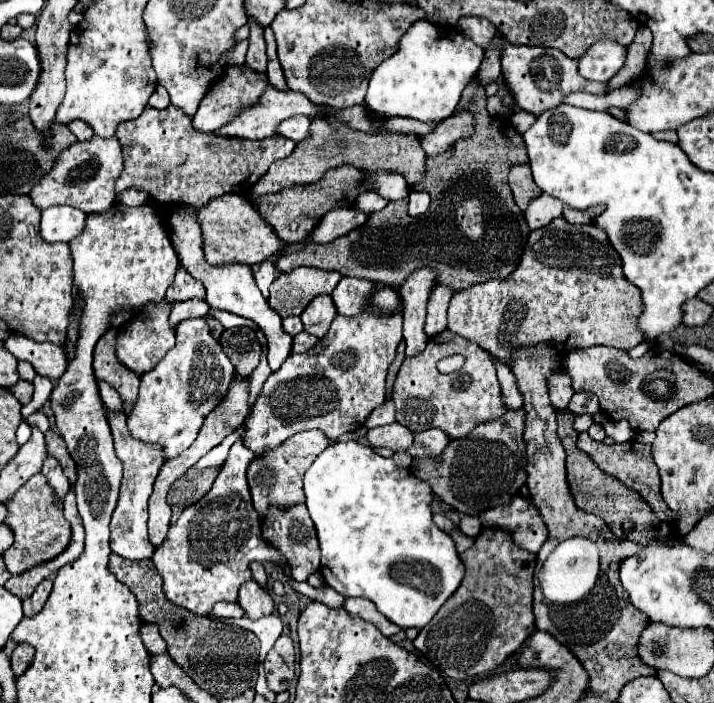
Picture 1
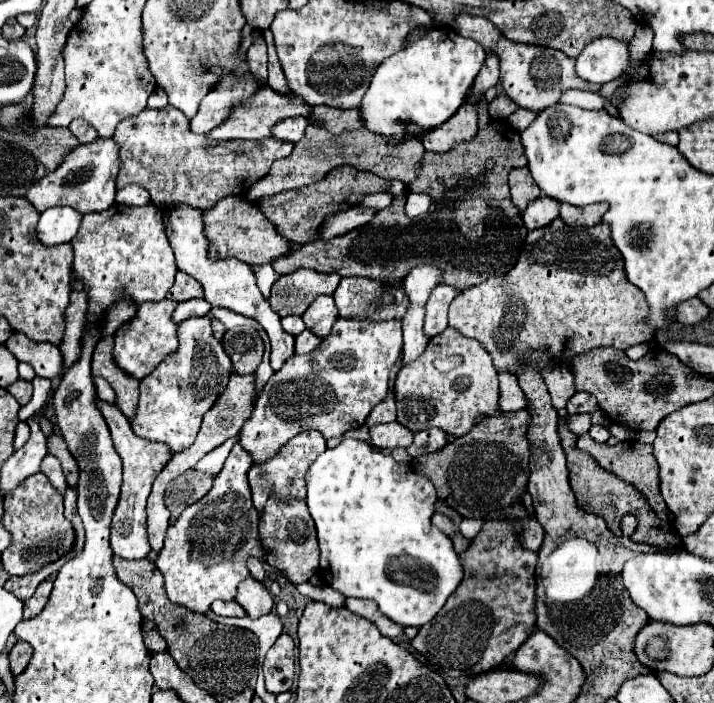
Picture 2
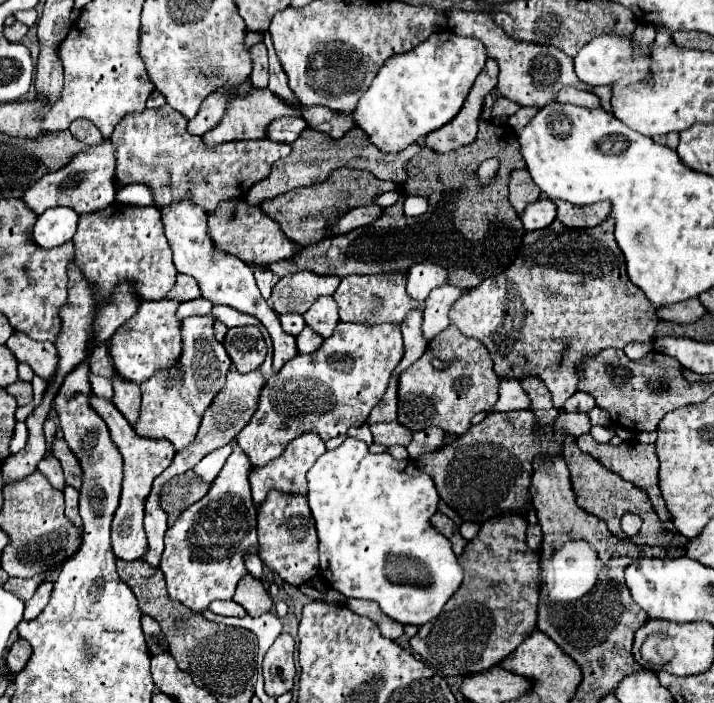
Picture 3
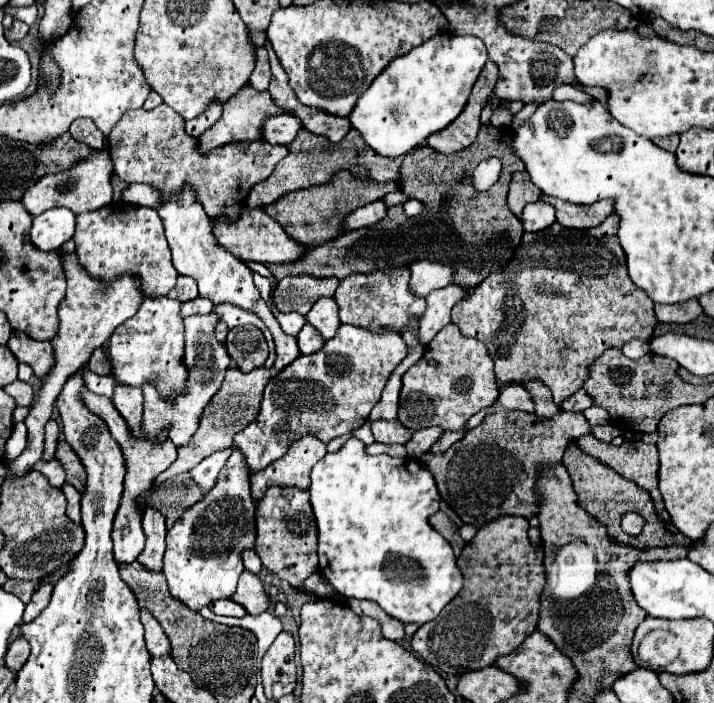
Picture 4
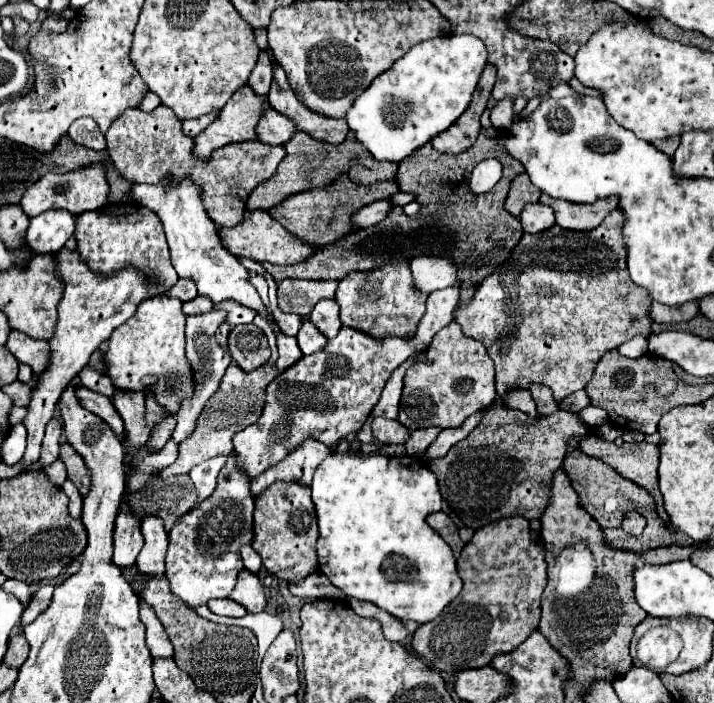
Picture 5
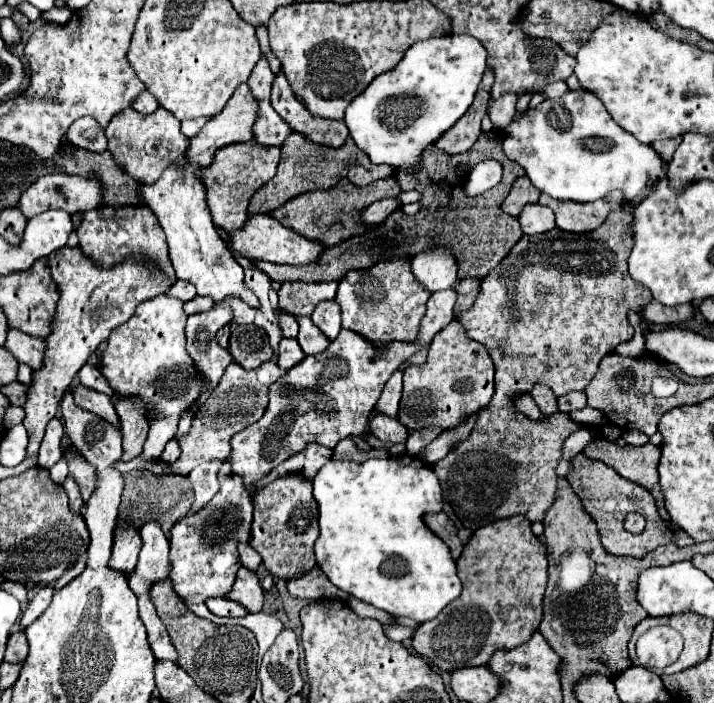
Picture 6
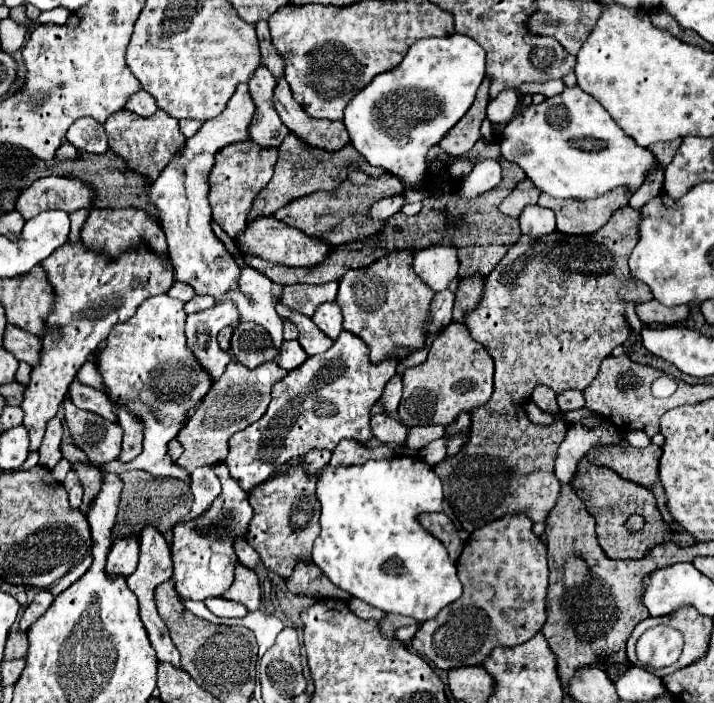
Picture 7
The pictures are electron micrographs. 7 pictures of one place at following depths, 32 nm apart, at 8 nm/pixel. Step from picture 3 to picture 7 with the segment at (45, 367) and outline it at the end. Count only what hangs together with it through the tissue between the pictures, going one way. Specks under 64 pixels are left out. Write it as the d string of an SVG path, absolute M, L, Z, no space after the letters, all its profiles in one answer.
M6 324L2 346L10 354L14 354L16 360L26 362L30 366L36 366L40 360L40 348L42 348L40 338L18 328L18 326L14 326L14 324Z

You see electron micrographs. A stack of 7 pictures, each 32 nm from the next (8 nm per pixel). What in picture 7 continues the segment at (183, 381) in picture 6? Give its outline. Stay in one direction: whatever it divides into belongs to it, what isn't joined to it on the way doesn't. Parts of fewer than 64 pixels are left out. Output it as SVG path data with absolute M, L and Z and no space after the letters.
M166 294L144 300L138 312L126 320L114 324L106 338L106 348L98 352L96 368L102 376L104 392L112 404L124 406L144 426L144 452L128 462L108 462L100 468L122 474L128 470L144 470L156 478L176 478L190 484L190 474L180 468L168 454L168 442L178 436L182 422L200 404L212 386L210 374L196 360L186 346L184 336L184 302Z

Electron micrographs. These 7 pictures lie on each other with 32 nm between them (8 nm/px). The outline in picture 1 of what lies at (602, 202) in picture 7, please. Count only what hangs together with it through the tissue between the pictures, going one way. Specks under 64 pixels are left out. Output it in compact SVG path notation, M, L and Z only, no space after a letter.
M564 204L562 218L568 220L570 224L592 224L592 220L596 216L600 216L604 210L606 210L604 206L592 206L592 208L586 208L586 210L576 210L576 208Z

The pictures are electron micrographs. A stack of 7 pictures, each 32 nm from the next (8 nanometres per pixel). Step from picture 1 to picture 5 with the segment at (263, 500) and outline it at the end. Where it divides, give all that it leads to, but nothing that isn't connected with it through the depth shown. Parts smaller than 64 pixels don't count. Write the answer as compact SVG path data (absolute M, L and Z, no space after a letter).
M306 440L296 452L290 452L276 468L270 468L270 472L264 472L264 476L252 480L250 490L252 496L258 496L266 486L278 480L296 480L300 484L310 484L314 470L324 462L324 458L330 456L330 448L320 444L318 440Z

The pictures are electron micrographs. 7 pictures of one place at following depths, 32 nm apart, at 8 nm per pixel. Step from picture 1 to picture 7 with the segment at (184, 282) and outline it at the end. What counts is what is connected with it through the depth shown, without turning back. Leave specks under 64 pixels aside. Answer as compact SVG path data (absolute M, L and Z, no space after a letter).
M176 282L176 284L168 290L168 296L178 298L178 300L182 300L182 302L188 302L188 300L192 300L196 294L192 292L192 288L188 288L188 284L184 284L184 282Z

